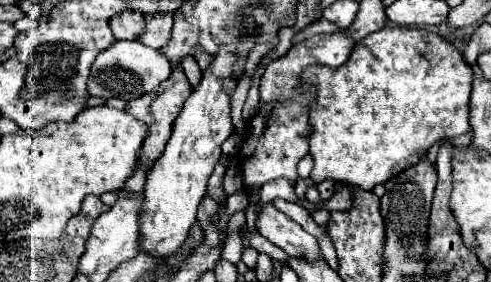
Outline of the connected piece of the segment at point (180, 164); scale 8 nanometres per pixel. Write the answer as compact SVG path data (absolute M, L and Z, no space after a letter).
M219 47L217 55L213 57L211 65L203 71L201 83L197 89L193 89L193 93L189 95L189 99L183 105L183 111L179 113L179 117L173 123L173 135L165 147L165 151L161 153L161 157L153 163L149 175L147 175L147 183L145 183L145 205L143 205L143 215L141 215L141 249L151 253L151 255L173 255L185 241L187 231L191 229L191 225L195 223L195 215L197 215L197 207L201 203L201 199L205 197L207 191L207 179L213 173L213 167L219 161L221 155L221 143L233 133L233 123L231 123L231 95L225 89L225 81L237 81L235 77L235 63L237 63L237 53L229 51L227 47Z

